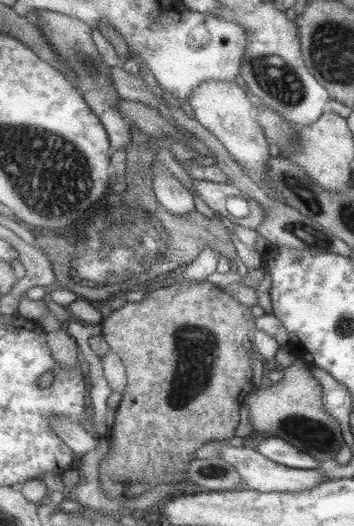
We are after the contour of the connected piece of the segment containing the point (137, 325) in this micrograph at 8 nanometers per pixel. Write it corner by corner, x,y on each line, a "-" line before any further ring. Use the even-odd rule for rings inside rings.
168,283
161,284
156,289
146,292
144,299
135,302
127,302
123,307
112,310
112,312
100,321
101,334
109,348
115,352
126,367
127,385
122,394
121,401
115,412
115,421
107,440
110,439
110,451
107,457
100,461
99,483
101,492
115,503
126,503
139,498
141,494
155,489
157,485
169,485
180,482
187,484
190,463
196,458
196,450
204,443
213,440
226,440
235,436
235,429
241,421
239,409
248,393
253,390
254,384
251,380
253,372
251,360
248,358
246,349
243,347
243,339
249,333
255,332
255,316
251,313
249,306
243,305
238,299
231,297
227,292
211,283

